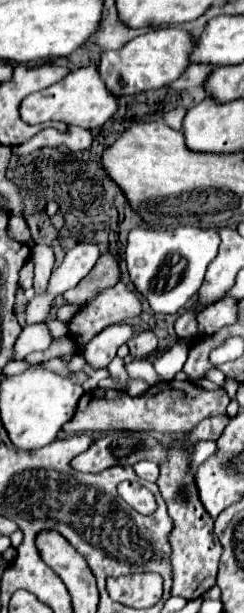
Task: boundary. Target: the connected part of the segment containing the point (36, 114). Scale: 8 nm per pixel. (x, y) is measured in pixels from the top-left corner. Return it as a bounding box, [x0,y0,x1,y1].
[19,64,119,130]

